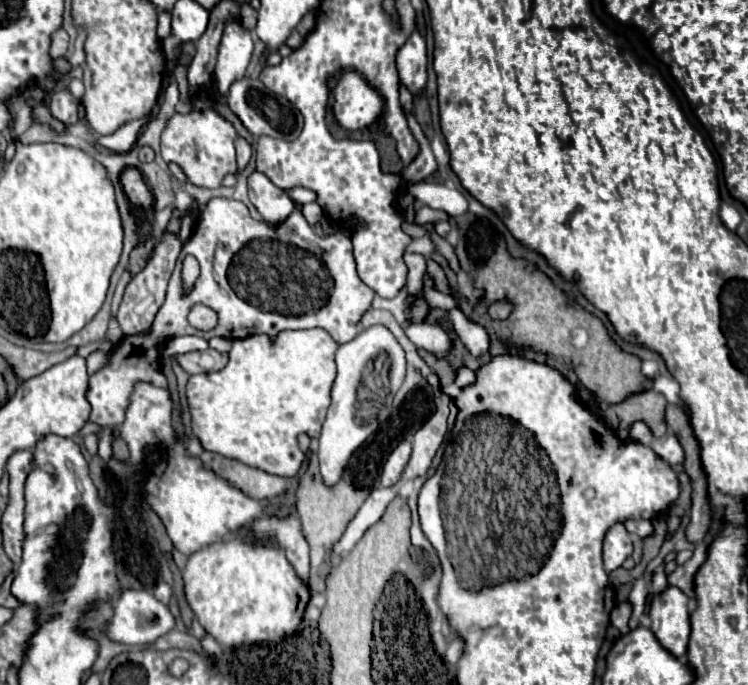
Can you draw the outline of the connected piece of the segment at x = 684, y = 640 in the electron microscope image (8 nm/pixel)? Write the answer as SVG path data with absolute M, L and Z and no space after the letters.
M672 585L662 595L654 595L650 603L650 629L660 645L674 657L684 657L688 649L690 621L686 603L688 597Z

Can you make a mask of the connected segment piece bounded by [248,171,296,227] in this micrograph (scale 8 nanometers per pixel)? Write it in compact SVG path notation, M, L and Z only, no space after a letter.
M254 171L248 177L248 189L250 189L250 201L270 227L284 223L288 215L296 209L292 199L282 189L278 189L270 179L266 179L266 175L258 171Z

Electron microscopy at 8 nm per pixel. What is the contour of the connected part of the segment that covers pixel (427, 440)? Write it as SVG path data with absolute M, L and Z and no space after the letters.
M442 395L442 405L414 435L412 457L410 457L406 471L402 473L401 481L406 482L408 479L418 477L418 475L426 475L428 467L432 465L432 459L448 433L448 413L450 413L448 401L450 401L450 397Z

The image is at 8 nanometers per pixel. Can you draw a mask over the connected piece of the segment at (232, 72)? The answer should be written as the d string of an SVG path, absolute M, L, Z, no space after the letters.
M238 19L226 23L218 49L218 63L214 69L214 81L222 95L228 93L228 87L234 81L244 77L252 49L252 33L246 31Z

